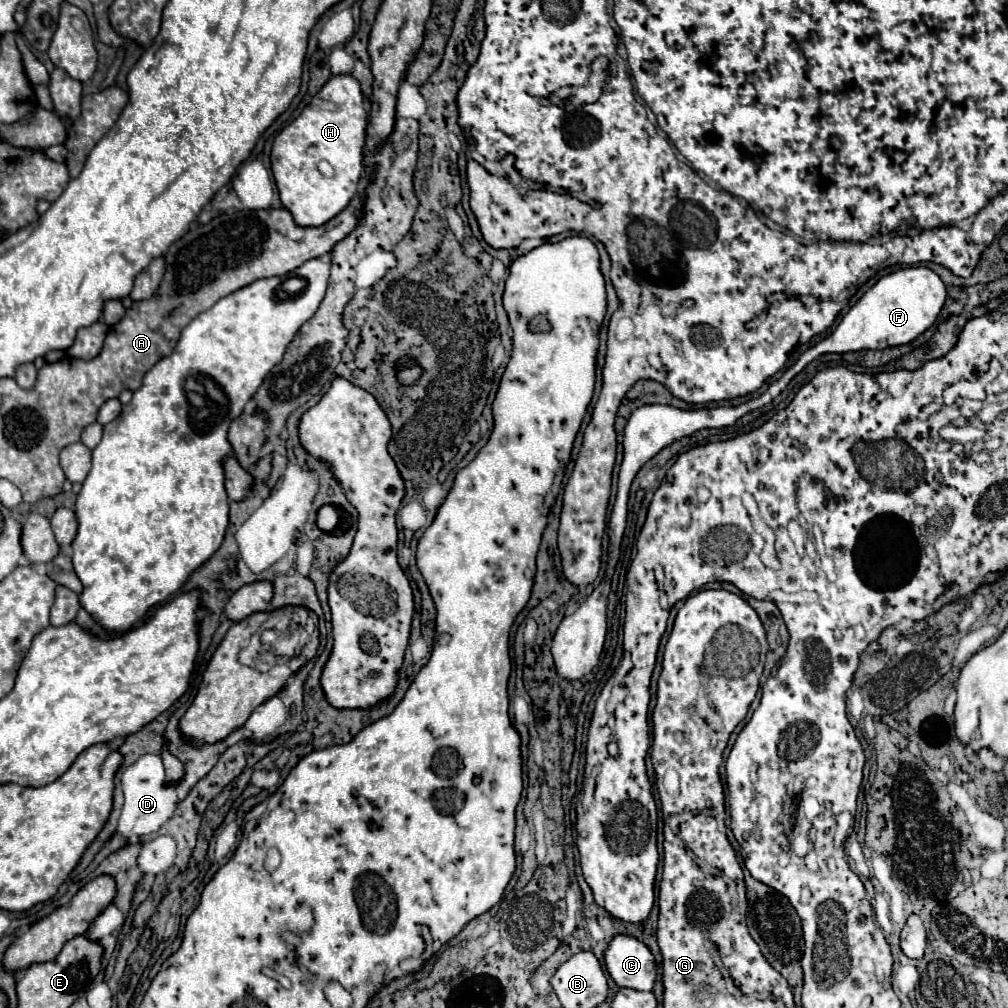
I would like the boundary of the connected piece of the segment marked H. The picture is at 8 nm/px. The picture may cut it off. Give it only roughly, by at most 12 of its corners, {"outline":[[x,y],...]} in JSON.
{"outline":[[333,75],[275,137],[271,171],[299,227],[357,195],[367,109]]}

